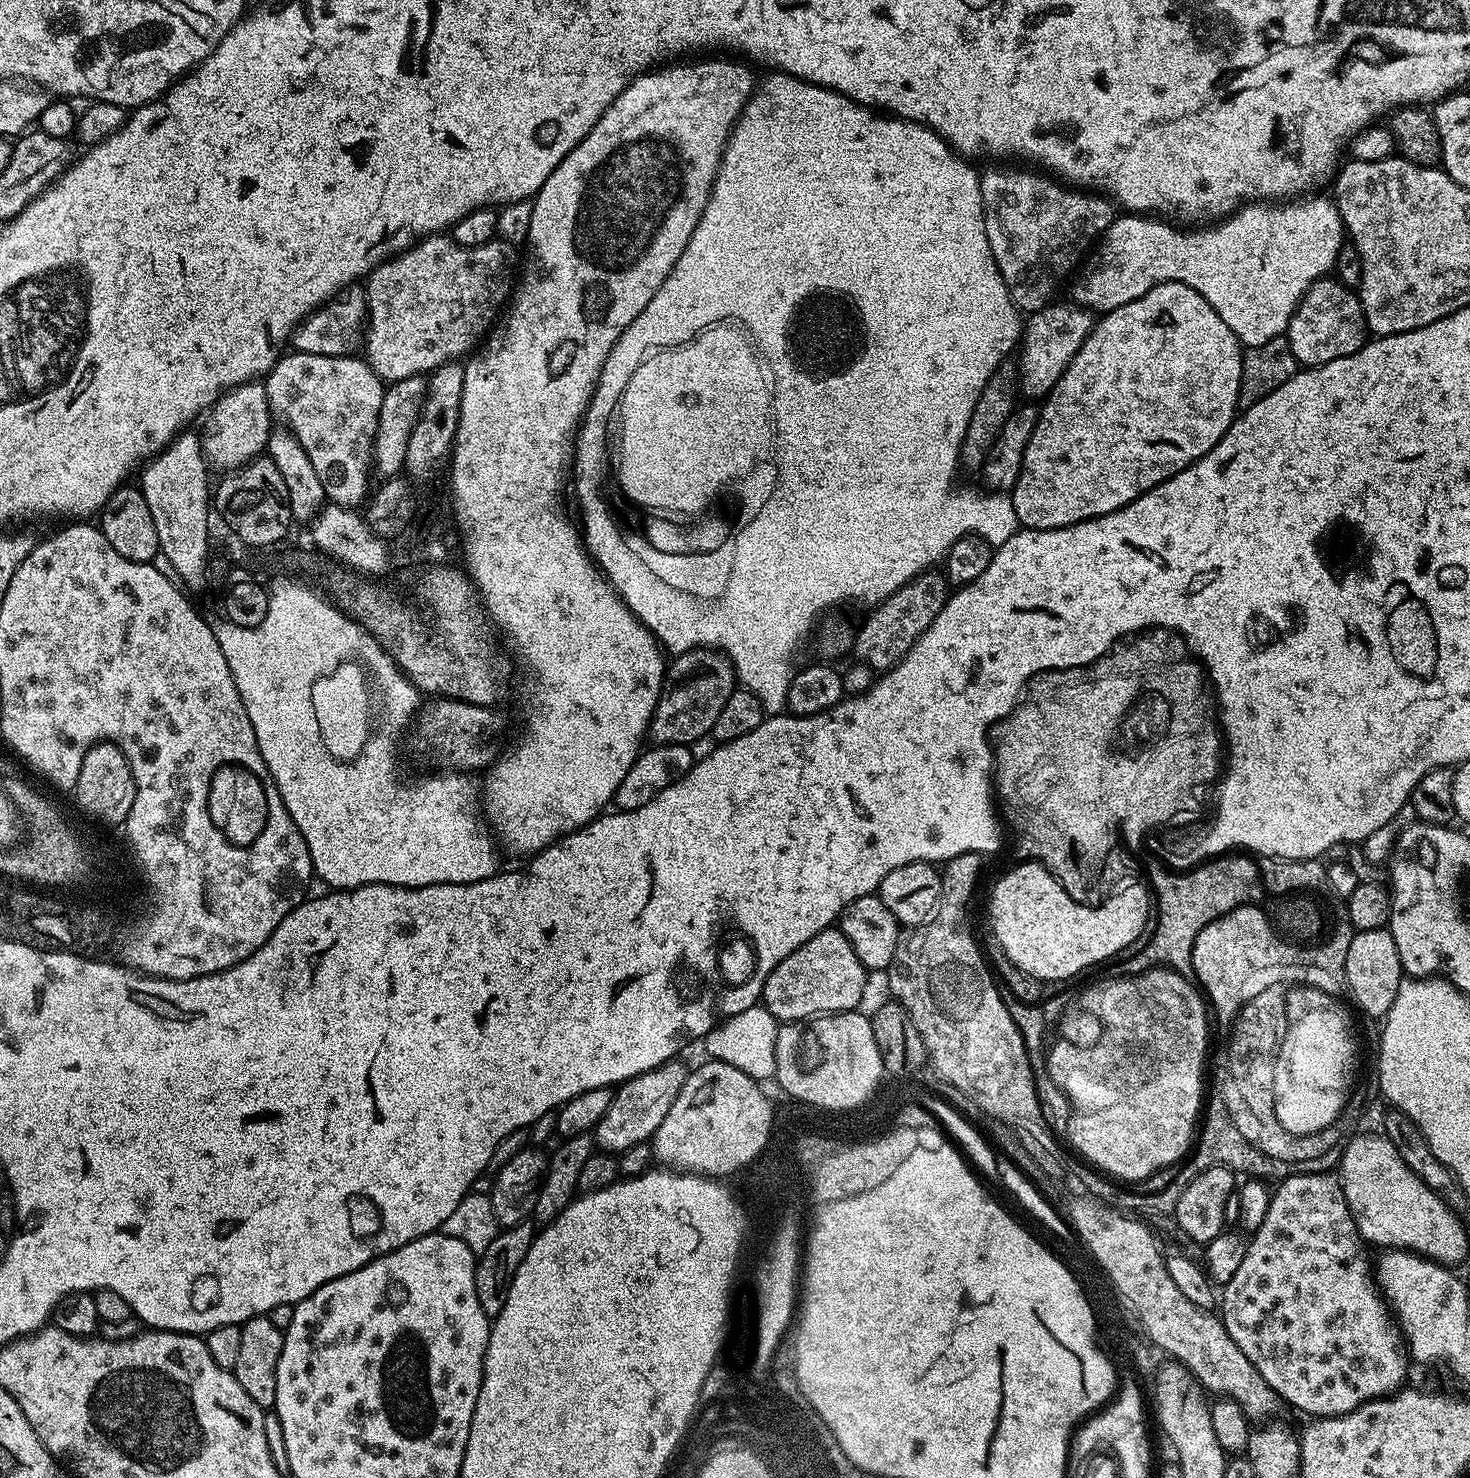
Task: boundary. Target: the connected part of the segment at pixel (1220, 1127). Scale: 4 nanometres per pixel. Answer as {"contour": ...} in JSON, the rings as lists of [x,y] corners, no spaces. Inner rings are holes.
{"contour":[[[1206,1108],[1202,1116],[1202,1127],[1199,1129],[1198,1139],[1195,1141],[1191,1156],[1183,1165],[1185,1168],[1173,1175],[1166,1188],[1161,1192],[1142,1194],[1137,1197],[1136,1203],[1140,1206],[1147,1206],[1149,1211],[1154,1210],[1163,1214],[1171,1213],[1175,1209],[1178,1198],[1182,1198],[1189,1182],[1198,1178],[1198,1174],[1202,1174],[1202,1170],[1210,1170],[1211,1168],[1231,1168],[1233,1173],[1245,1172],[1243,1174],[1245,1177],[1265,1182],[1285,1180],[1294,1172],[1293,1165],[1282,1162],[1282,1158],[1270,1158],[1270,1154],[1262,1154],[1262,1150],[1258,1150],[1250,1142],[1246,1142],[1246,1138],[1242,1138],[1242,1134],[1238,1134],[1238,1126],[1232,1128],[1232,1124],[1228,1124],[1228,1116],[1224,1116],[1224,1108]],[[1191,1156],[1192,1161],[1190,1161]]]}

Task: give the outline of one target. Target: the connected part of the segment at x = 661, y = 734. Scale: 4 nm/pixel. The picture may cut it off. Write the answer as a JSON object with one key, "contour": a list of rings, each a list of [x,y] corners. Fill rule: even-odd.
{"contour":[[[692,648],[679,653],[673,660],[676,661],[667,665],[664,674],[660,700],[652,715],[650,736],[656,744],[692,746],[695,740],[711,733],[722,706],[726,706],[726,698],[730,698],[730,694],[738,687],[738,677],[732,661],[714,648]]]}

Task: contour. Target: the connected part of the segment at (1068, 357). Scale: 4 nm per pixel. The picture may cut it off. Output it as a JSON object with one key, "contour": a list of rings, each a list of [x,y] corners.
{"contour":[[[1049,302],[1037,312],[1027,313],[1022,324],[1022,335],[1018,345],[1018,392],[1021,397],[1032,402],[1043,401],[1048,392],[1062,378],[1066,366],[1078,354],[1085,338],[1092,333],[1094,316],[1089,309],[1075,303],[1056,304]]]}

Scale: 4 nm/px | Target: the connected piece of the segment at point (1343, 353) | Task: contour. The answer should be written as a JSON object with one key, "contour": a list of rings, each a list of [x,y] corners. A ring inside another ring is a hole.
{"contour":[[[1321,278],[1305,292],[1287,330],[1288,345],[1297,365],[1315,366],[1354,354],[1366,342],[1364,311],[1359,295],[1335,278]]]}

